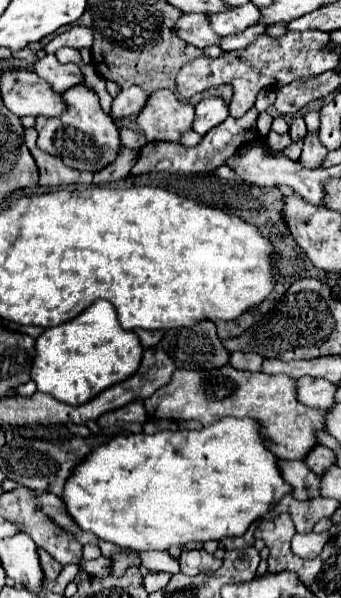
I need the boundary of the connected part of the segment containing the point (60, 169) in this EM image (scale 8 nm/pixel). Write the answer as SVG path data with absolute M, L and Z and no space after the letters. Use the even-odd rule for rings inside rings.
M25 129L25 143L39 167L39 185L41 187L63 187L63 185L91 185L91 173L79 173L67 169L59 157L51 157L49 153L39 151L37 147L37 131Z

